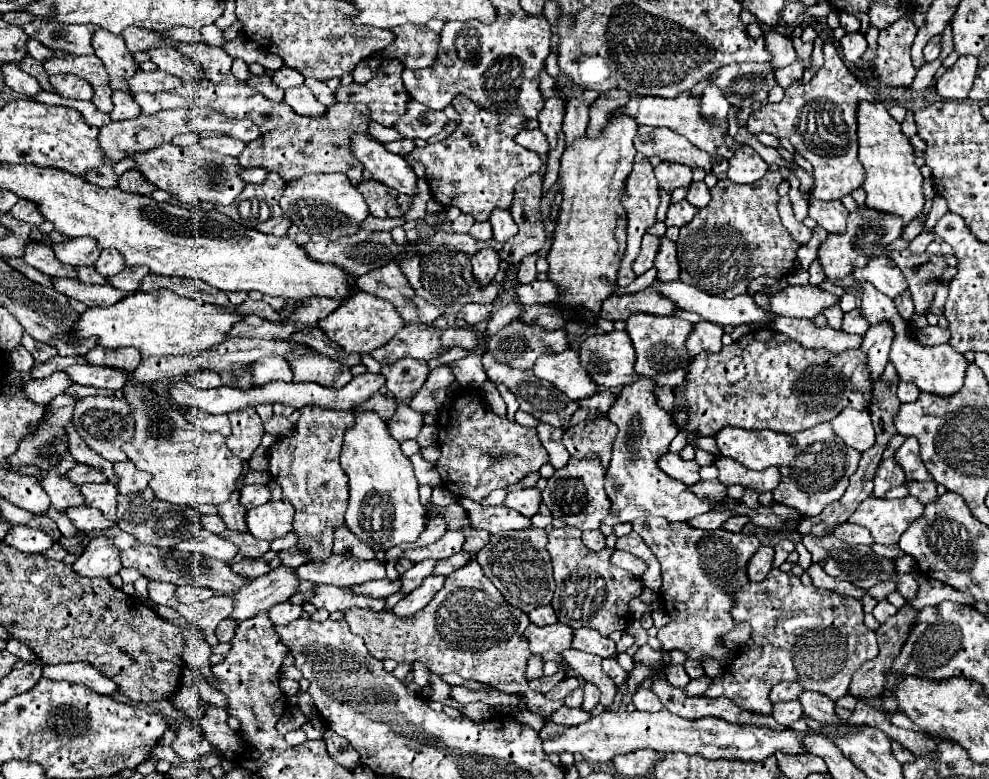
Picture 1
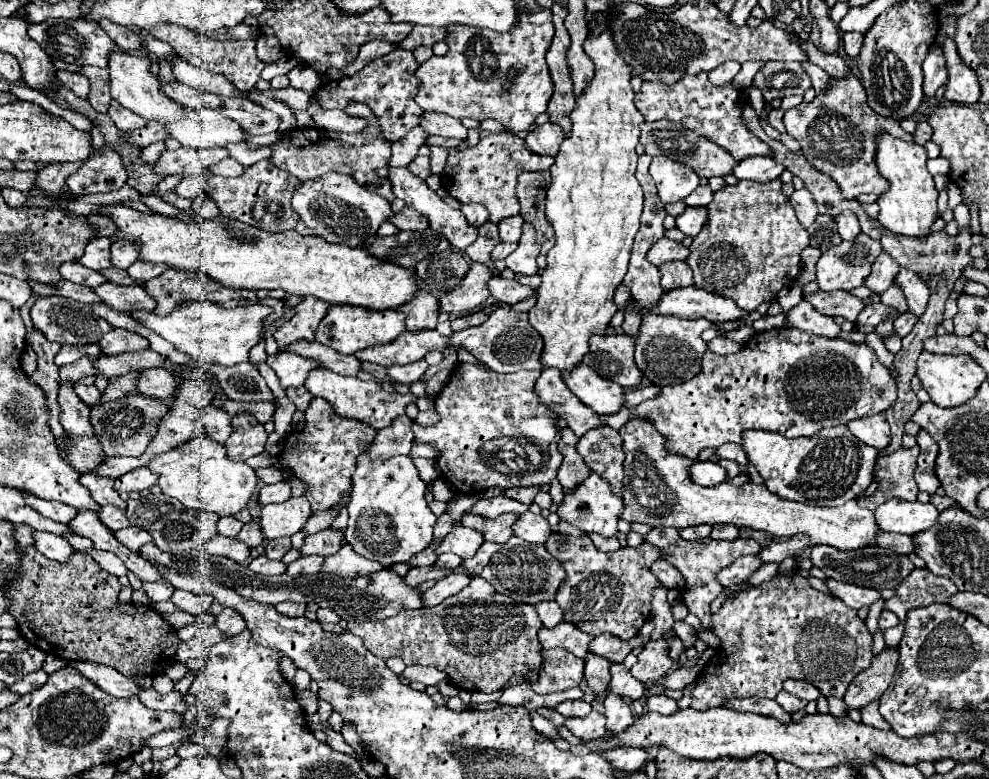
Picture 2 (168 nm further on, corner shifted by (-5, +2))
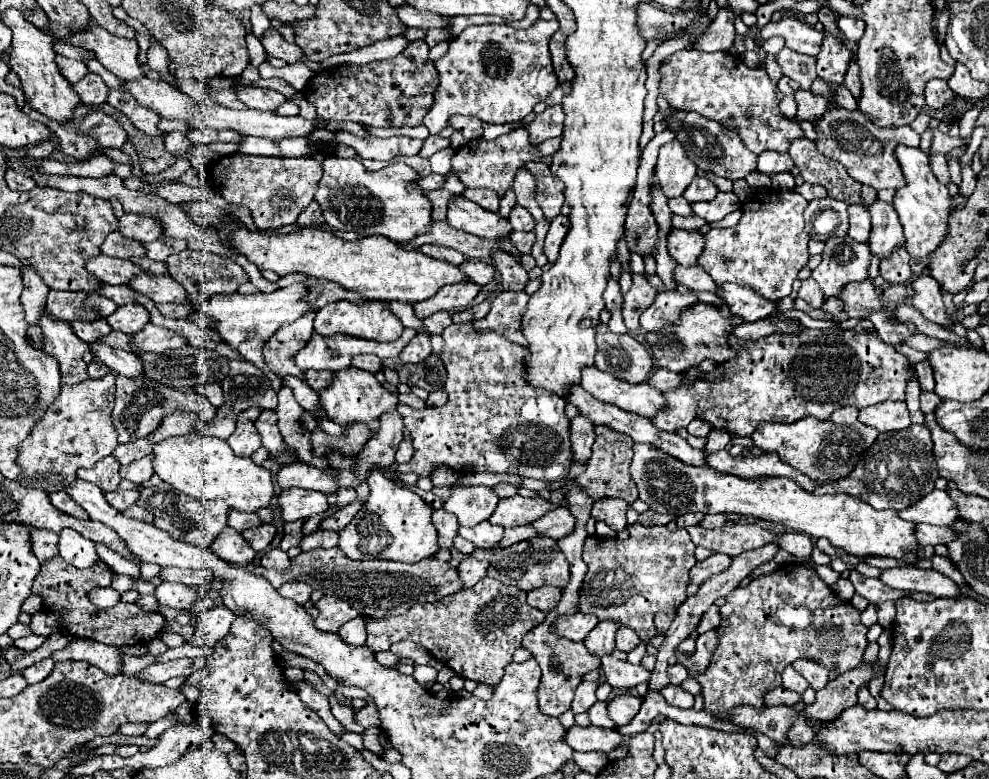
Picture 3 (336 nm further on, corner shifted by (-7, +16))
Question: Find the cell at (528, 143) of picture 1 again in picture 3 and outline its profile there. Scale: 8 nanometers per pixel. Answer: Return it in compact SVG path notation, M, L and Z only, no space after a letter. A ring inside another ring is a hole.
M548 106L542 114L536 114L534 120L526 126L530 134L532 144L542 144L548 138L560 136L562 134L562 122L564 122L564 112L560 106Z

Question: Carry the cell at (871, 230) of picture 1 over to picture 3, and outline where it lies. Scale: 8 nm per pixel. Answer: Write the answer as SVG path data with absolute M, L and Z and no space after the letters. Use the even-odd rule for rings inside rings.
M850 236L828 238L822 262L812 270L812 278L820 284L826 298L838 296L848 282L868 278L870 250L868 244L850 240Z

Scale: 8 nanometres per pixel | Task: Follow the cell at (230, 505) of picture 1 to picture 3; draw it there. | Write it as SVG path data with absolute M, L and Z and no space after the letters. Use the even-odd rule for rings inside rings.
M260 524L258 528L252 528L252 530L244 530L242 536L250 542L250 546L256 550L256 552L262 552L274 538L276 534L276 528L272 524Z

